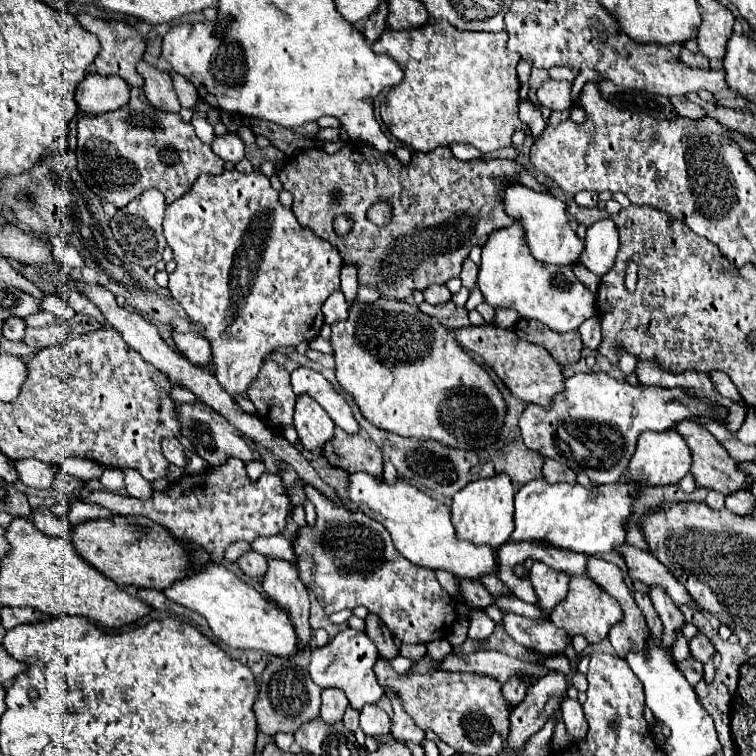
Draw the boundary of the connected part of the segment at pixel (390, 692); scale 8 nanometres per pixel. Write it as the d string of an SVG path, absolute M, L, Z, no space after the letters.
M386 689L386 697L390 699L394 716L392 718L391 735L398 739L406 739L412 743L420 743L424 739L424 731L412 721L412 717L406 715L398 695L394 689Z

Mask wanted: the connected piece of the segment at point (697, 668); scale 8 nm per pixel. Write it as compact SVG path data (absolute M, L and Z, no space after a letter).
M688 657L688 659L680 661L680 663L678 663L678 669L684 673L684 677L686 677L686 679L690 679L690 683L692 683L692 685L696 685L698 681L702 681L702 677L704 677L702 663L700 663L700 661L696 661L694 657Z

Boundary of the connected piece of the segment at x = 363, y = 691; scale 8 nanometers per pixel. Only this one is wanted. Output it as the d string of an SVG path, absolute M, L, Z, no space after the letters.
M346 627L332 641L328 641L326 647L318 647L310 653L308 671L314 679L314 683L318 683L322 689L338 687L346 693L346 697L354 709L362 709L364 705L376 703L384 695L384 689L378 683L376 673L374 673L376 661L378 661L378 649L368 639L368 635L364 631Z

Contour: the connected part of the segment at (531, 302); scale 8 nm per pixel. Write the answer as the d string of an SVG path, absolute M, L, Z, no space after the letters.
M518 223L494 231L486 245L482 245L478 287L482 289L486 303L492 307L516 309L520 317L538 319L562 333L578 329L596 313L596 293L588 291L570 267L548 267L536 261L524 243L524 229Z

